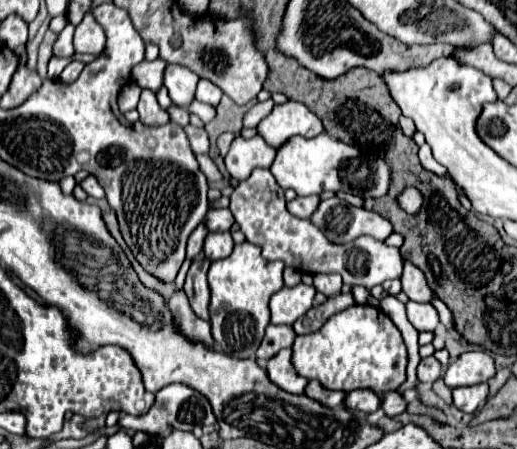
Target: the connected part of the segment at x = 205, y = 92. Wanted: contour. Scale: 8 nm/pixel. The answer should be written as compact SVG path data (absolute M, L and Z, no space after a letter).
M201 79L199 85L197 85L197 93L195 93L195 99L201 101L201 103L207 103L207 105L213 105L217 107L219 101L221 101L221 89L215 87L213 83L209 83L207 79Z

